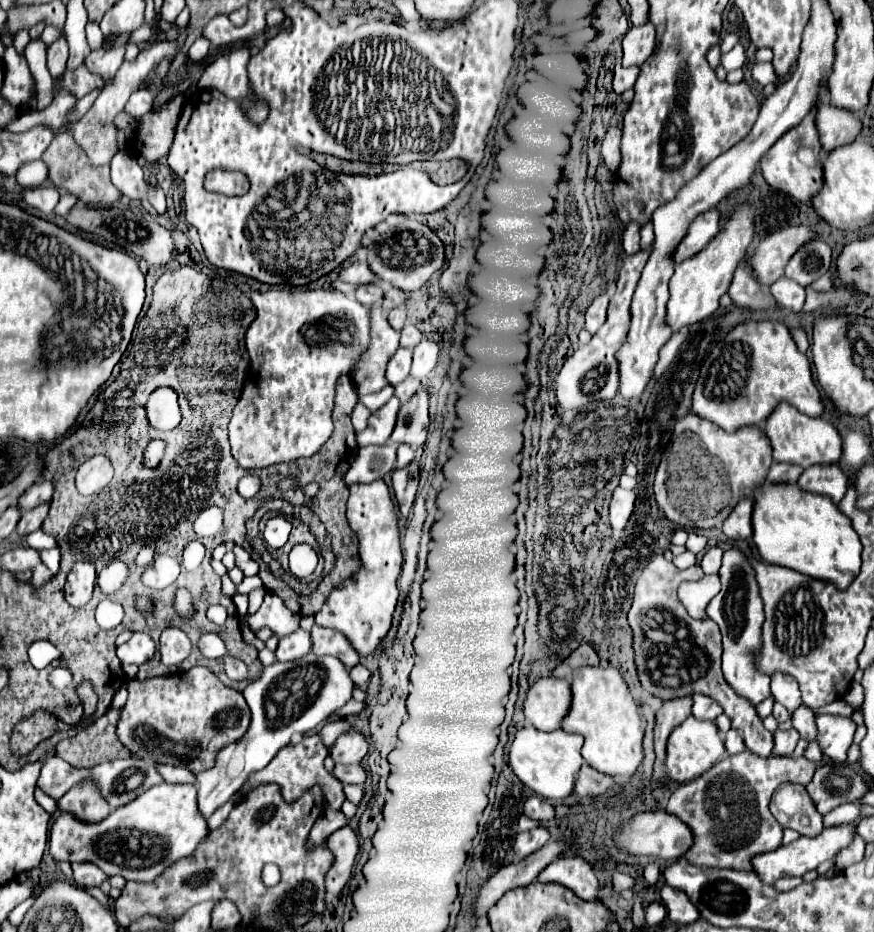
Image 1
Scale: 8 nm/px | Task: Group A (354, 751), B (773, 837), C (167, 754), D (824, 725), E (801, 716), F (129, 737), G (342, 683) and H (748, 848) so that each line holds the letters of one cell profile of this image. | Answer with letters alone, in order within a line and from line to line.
A
B H
C F
D
E
G

